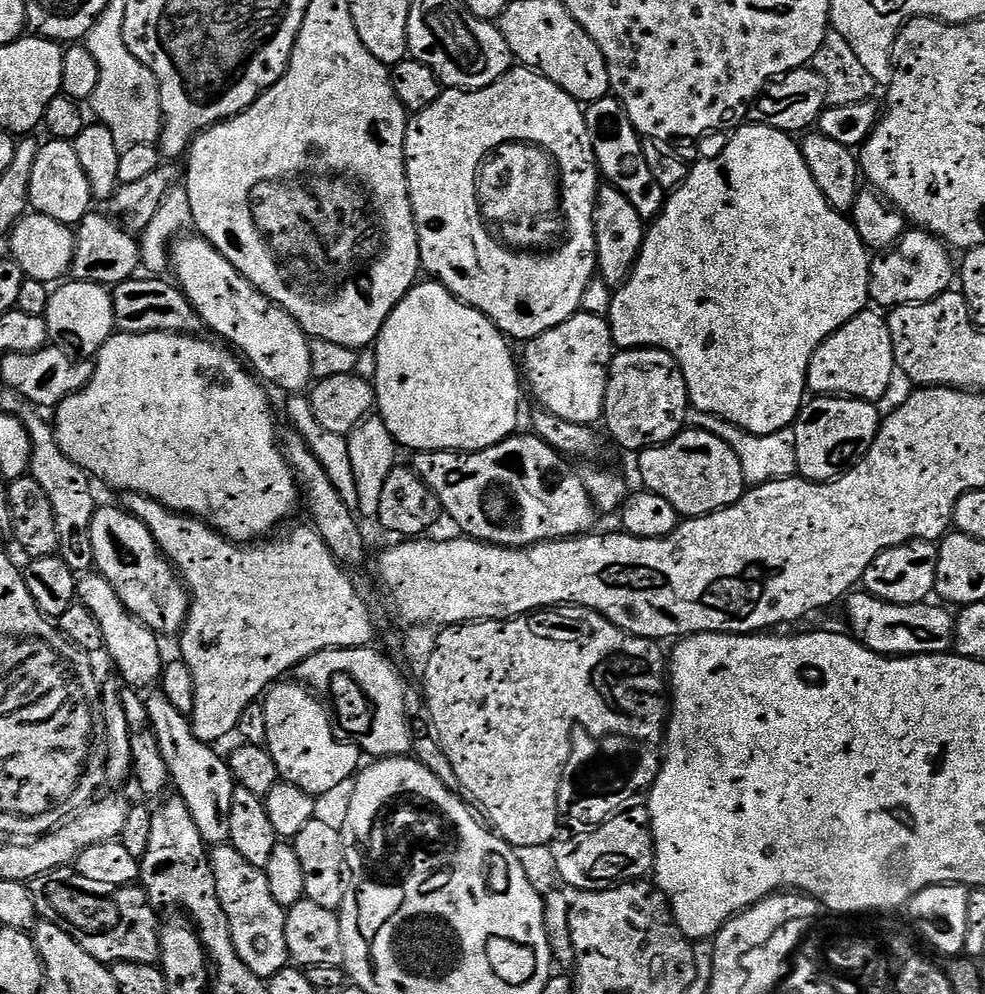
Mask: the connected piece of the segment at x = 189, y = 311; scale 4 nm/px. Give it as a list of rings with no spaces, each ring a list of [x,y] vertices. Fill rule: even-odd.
[[[129,278],[111,289],[112,305],[116,315],[116,327],[130,334],[150,334],[151,332],[177,332],[183,336],[200,336],[205,331],[204,319],[194,310],[186,294],[175,283],[167,284],[164,278]]]

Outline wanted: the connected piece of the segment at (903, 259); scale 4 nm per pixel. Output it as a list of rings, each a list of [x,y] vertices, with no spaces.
[[[928,236],[924,240],[905,238],[871,261],[868,299],[877,309],[891,310],[907,304],[930,302],[953,287],[958,276],[957,265],[952,265],[953,253],[937,236]]]

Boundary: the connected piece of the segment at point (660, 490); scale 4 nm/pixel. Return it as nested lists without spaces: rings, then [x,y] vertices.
[[[685,430],[668,444],[645,448],[639,453],[640,480],[645,489],[670,502],[684,518],[705,516],[737,504],[744,496],[746,485],[742,466],[722,438],[709,432]]]

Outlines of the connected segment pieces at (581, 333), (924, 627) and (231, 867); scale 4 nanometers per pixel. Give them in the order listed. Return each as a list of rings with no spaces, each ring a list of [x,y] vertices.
[[[581,310],[562,326],[527,341],[525,348],[522,372],[543,411],[579,424],[595,425],[603,417],[608,368],[614,355],[612,325],[605,317]]]
[[[863,590],[853,591],[846,600],[848,624],[852,627],[851,635],[880,656],[951,653],[956,638],[956,621],[953,613],[939,603],[932,603],[891,604]]]
[[[231,843],[218,844],[211,849],[210,859],[212,873],[218,890],[218,902],[222,902],[222,910],[230,922],[230,934],[234,938],[234,950],[238,950],[238,958],[254,970],[254,974],[265,978],[278,974],[278,970],[289,967],[290,957],[286,946],[286,918],[287,911],[278,902],[274,902],[274,894],[270,894],[270,882],[266,882],[264,869],[254,866],[254,862],[246,862],[238,850],[232,848]]]

